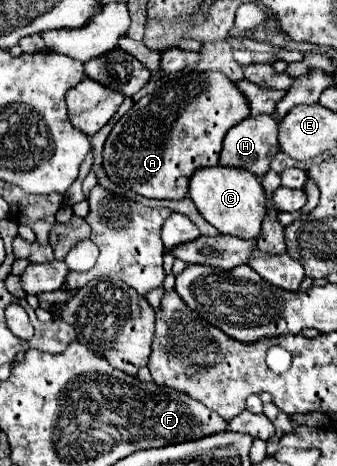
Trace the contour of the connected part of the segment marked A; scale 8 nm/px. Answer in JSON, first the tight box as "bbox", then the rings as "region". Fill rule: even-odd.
{"bbox":[102,73,248,199],"region":[[[186,73],[180,79],[164,83],[152,95],[142,97],[112,127],[102,151],[102,167],[112,183],[124,185],[146,199],[182,199],[188,193],[190,175],[198,167],[218,163],[224,135],[248,115],[248,105],[240,97],[236,83],[228,81],[222,73]]]}

